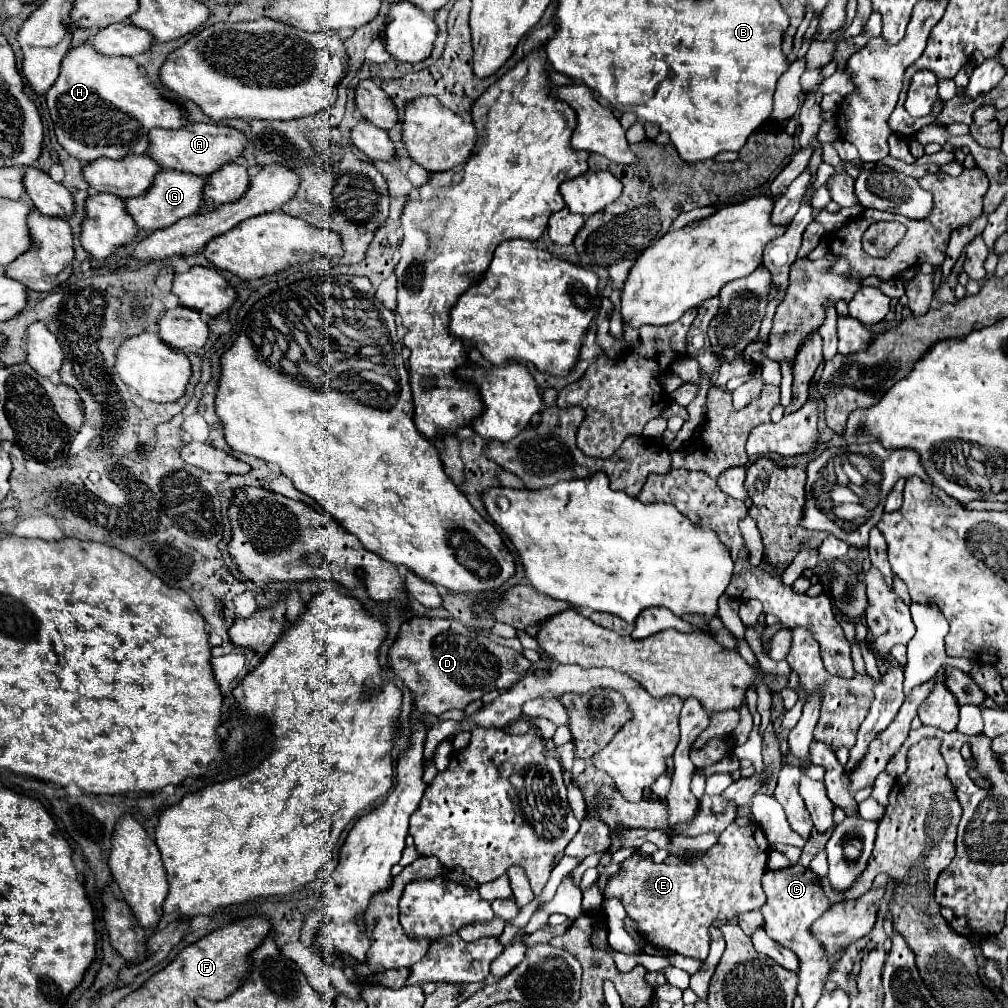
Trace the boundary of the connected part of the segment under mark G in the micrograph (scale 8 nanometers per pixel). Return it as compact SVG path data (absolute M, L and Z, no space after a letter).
M161 171L153 185L149 187L149 191L141 197L133 197L127 199L127 213L135 219L139 229L147 229L147 231L155 231L155 229L163 229L169 227L173 223L177 223L183 217L191 217L199 213L201 201L203 201L203 187L207 183L207 177L199 177L193 173L181 173L181 171Z

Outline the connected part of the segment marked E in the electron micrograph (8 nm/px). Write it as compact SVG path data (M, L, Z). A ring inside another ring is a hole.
M731 823L719 837L719 843L713 845L709 851L701 853L699 861L683 863L677 857L667 857L663 863L653 863L649 857L631 855L621 865L623 871L613 875L605 897L619 897L623 901L625 911L631 919L647 933L647 939L655 947L671 949L673 953L707 959L709 953L709 927L713 921L731 921L745 911L759 909L765 903L765 895L761 889L761 875L767 871L767 857L769 857L769 843L761 829L761 837L755 835L755 825L737 827Z

